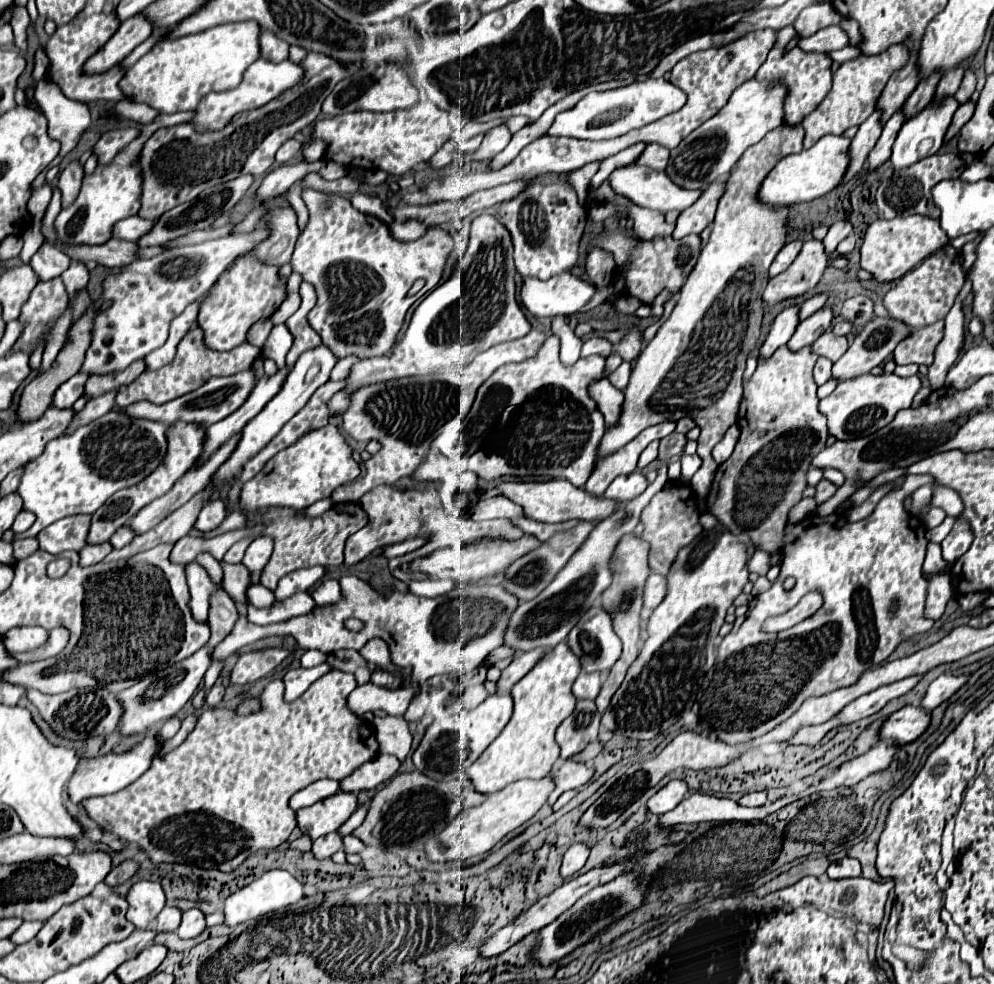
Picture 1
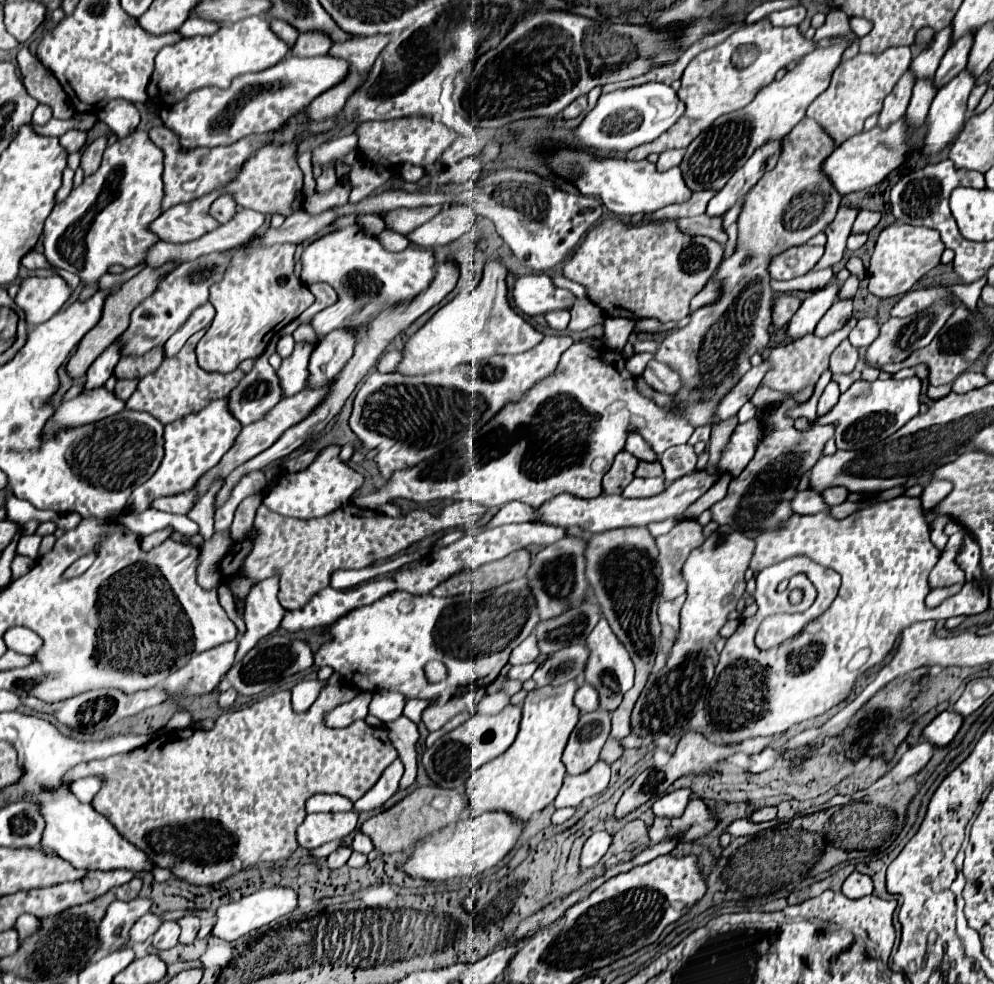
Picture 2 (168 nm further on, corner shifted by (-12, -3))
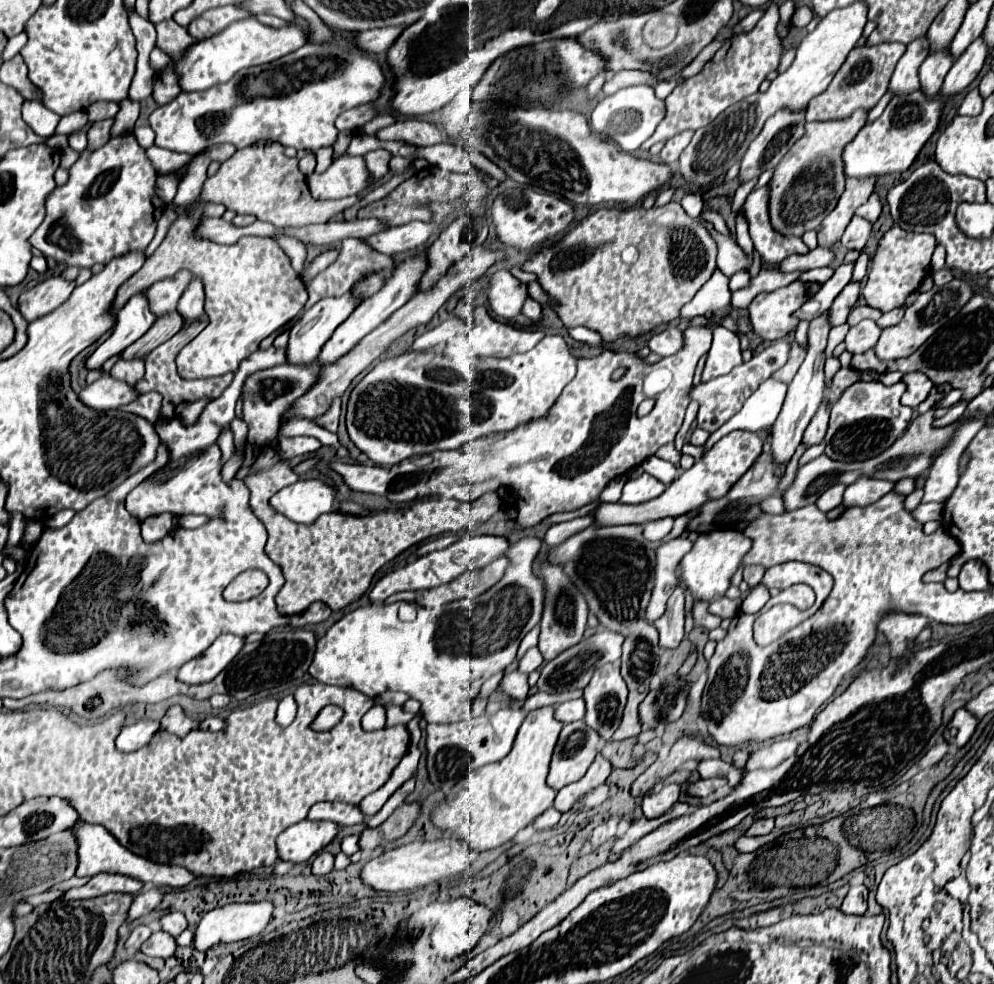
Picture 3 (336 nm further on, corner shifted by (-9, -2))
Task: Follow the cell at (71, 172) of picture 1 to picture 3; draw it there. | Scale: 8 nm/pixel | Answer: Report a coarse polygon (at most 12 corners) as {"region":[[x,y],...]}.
{"region":[[113,119],[97,121],[87,131],[87,149],[109,141]]}

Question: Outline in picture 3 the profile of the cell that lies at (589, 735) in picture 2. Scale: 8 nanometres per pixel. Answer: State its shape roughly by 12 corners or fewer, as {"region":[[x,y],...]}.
{"region":[[585,721],[559,735],[547,783],[579,781],[597,755],[599,733]]}

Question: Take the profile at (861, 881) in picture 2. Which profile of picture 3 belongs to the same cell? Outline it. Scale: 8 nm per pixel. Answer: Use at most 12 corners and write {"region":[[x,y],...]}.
{"region":[[849,887],[843,913],[863,915],[867,911],[867,887]]}

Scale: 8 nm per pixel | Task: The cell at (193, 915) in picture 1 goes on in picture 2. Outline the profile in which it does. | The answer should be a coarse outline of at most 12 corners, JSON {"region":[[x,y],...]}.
{"region":[[196,916],[178,920],[180,944],[196,940],[200,920]]}

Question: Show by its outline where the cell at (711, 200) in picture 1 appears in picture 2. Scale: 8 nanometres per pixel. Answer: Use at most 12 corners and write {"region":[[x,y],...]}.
{"region":[[782,140],[766,142],[708,202],[724,216],[776,166]]}

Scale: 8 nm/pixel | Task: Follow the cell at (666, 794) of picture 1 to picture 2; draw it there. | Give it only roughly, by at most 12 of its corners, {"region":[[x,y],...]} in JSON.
{"region":[[690,788],[668,792],[652,804],[656,816],[676,818],[690,800]]}

